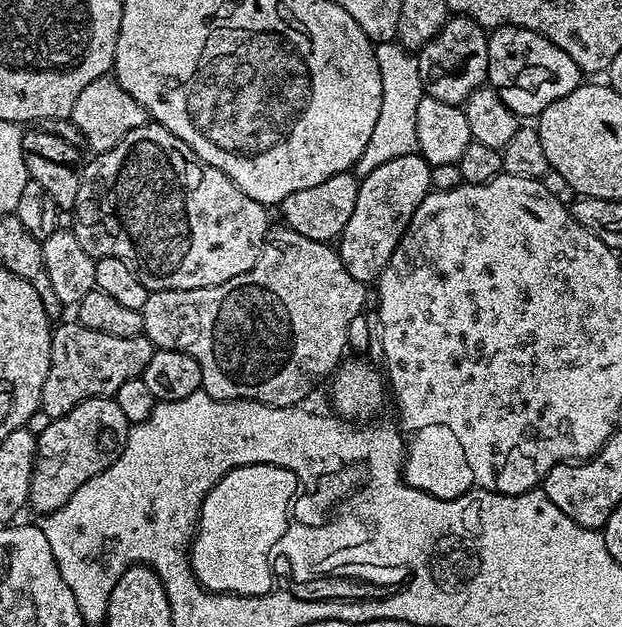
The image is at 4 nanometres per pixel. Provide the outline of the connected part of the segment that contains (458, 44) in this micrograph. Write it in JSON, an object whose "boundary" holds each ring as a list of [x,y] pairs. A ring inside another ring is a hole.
{"boundary":[[[452,16],[424,49],[417,51],[422,89],[444,104],[462,106],[472,91],[487,81],[488,34],[477,18]]]}

